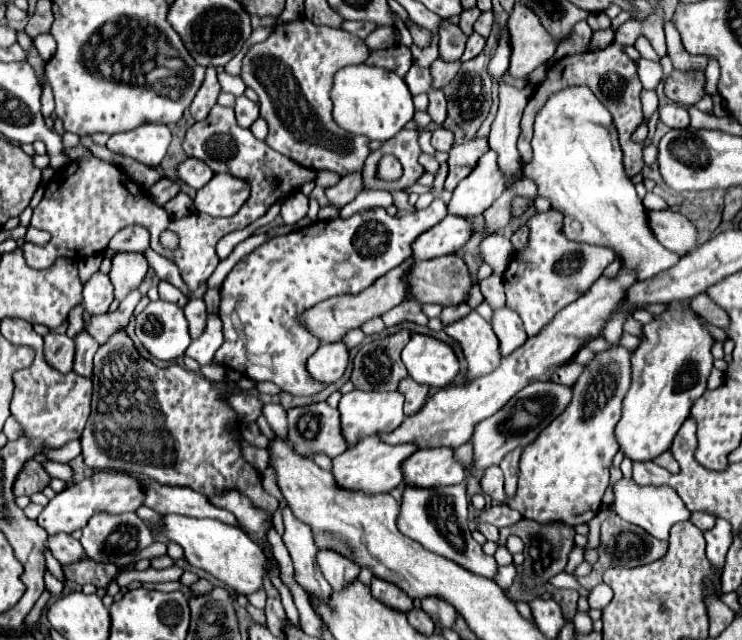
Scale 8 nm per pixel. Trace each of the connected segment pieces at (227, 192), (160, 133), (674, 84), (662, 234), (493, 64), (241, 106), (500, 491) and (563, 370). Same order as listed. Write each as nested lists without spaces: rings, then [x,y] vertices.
[[[218,172],[214,178],[196,192],[194,206],[210,216],[232,216],[250,196],[248,180],[230,176],[230,172]]]
[[[144,124],[140,128],[110,136],[106,148],[110,152],[134,158],[146,166],[158,166],[168,152],[172,132],[164,124]]]
[[[672,70],[664,84],[666,96],[682,106],[696,104],[702,96],[706,96],[706,74],[704,70]]]
[[[660,210],[648,212],[650,228],[660,240],[660,244],[678,256],[686,256],[690,250],[696,248],[698,230],[696,226],[682,214],[674,210]]]
[[[506,32],[502,34],[502,40],[498,44],[498,50],[494,54],[494,58],[490,60],[490,66],[488,66],[488,72],[492,78],[502,78],[506,68],[508,68],[508,60],[510,60],[510,44],[508,44],[508,36]]]
[[[246,96],[236,98],[236,106],[234,108],[236,108],[236,120],[244,128],[250,128],[252,122],[258,118],[258,106],[252,100],[248,100]]]
[[[492,466],[484,472],[484,478],[480,480],[482,484],[482,492],[492,496],[496,502],[504,502],[506,494],[504,494],[504,474],[498,466]]]
[[[568,362],[568,364],[562,364],[562,366],[554,372],[554,376],[552,376],[550,380],[556,380],[556,384],[568,384],[568,386],[572,386],[572,384],[578,380],[580,372],[582,372],[582,366],[580,366],[580,364]]]

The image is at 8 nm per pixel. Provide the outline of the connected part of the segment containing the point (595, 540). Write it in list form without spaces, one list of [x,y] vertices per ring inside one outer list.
[[[594,518],[588,522],[589,533],[586,548],[596,549],[600,544],[600,526],[602,522],[594,522]]]

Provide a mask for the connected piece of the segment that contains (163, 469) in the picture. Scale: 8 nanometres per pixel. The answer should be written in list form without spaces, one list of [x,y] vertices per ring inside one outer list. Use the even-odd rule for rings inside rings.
[[[122,328],[120,332],[116,332],[116,336],[112,336],[112,340],[108,340],[108,344],[102,344],[102,346],[98,348],[98,352],[96,352],[96,356],[94,356],[92,382],[94,382],[92,414],[90,414],[90,418],[88,418],[88,424],[86,424],[86,428],[84,428],[84,434],[82,434],[82,438],[80,438],[80,440],[82,440],[82,458],[84,458],[84,464],[86,464],[86,466],[90,466],[90,468],[94,468],[94,470],[122,470],[122,472],[138,472],[138,474],[146,474],[146,476],[152,476],[152,478],[154,478],[156,482],[160,482],[160,484],[188,486],[188,488],[192,488],[192,490],[196,490],[196,492],[200,492],[200,494],[204,494],[204,496],[208,496],[208,498],[216,496],[218,492],[236,490],[236,492],[240,492],[242,496],[250,498],[250,502],[252,502],[254,508],[260,508],[260,510],[266,512],[268,516],[274,514],[274,510],[278,508],[278,500],[276,500],[274,496],[270,496],[270,494],[264,492],[264,488],[262,488],[262,480],[260,480],[258,472],[256,472],[248,462],[242,460],[242,456],[240,456],[240,448],[238,448],[236,442],[234,442],[236,434],[228,434],[228,432],[226,432],[226,424],[232,422],[232,420],[236,420],[236,412],[220,400],[222,390],[220,390],[216,384],[208,382],[206,378],[202,378],[202,376],[198,376],[198,374],[194,374],[194,372],[190,372],[190,370],[186,370],[186,368],[182,368],[182,366],[178,366],[178,368],[170,368],[170,370],[162,370],[162,368],[158,368],[156,364],[152,364],[148,358],[144,358],[144,356],[136,350],[132,338],[126,334],[124,328]]]

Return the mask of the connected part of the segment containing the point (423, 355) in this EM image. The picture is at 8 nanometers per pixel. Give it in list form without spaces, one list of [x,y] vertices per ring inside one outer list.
[[[412,334],[402,350],[402,362],[416,382],[432,388],[450,386],[460,370],[454,350],[428,334]]]

